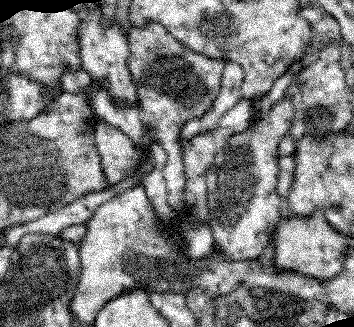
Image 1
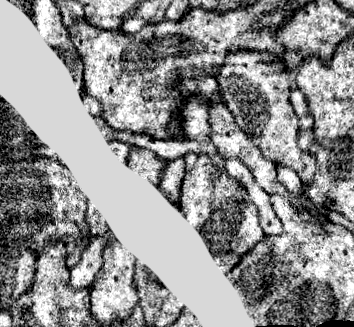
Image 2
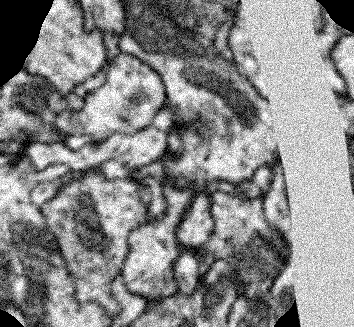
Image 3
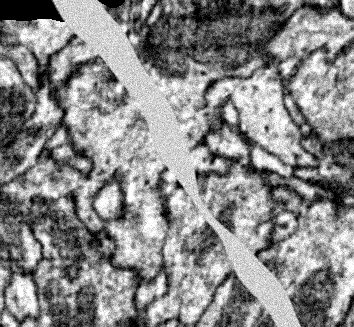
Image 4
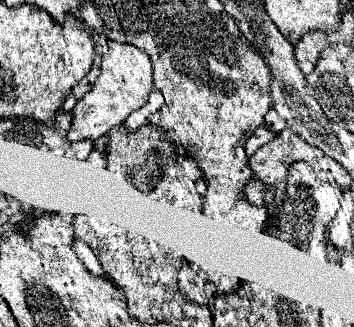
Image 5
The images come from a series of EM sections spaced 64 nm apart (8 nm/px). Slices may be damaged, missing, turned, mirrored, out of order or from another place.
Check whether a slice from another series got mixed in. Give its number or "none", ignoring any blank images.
none

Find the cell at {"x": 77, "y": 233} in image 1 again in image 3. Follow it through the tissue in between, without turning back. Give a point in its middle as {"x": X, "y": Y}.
{"x": 262, "y": 177}

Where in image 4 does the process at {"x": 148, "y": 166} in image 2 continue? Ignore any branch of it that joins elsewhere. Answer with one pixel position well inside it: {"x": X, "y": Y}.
{"x": 108, "y": 202}

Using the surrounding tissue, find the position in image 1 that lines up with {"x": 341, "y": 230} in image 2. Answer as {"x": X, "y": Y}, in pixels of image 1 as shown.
{"x": 303, "y": 51}

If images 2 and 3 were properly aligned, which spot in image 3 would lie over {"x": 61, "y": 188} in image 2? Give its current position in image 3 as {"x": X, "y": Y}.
{"x": 238, "y": 227}

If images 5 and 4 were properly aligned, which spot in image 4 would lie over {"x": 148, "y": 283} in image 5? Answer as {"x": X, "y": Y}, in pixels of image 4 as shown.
{"x": 193, "y": 276}

